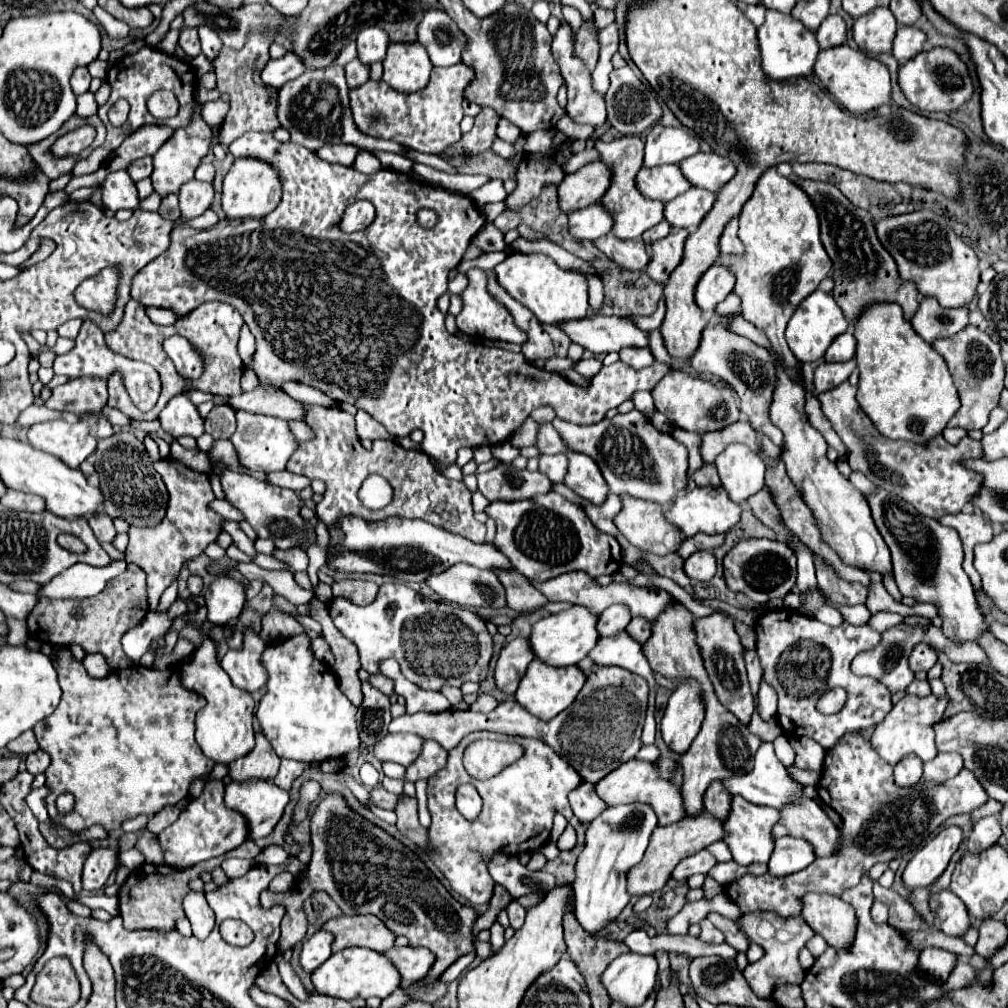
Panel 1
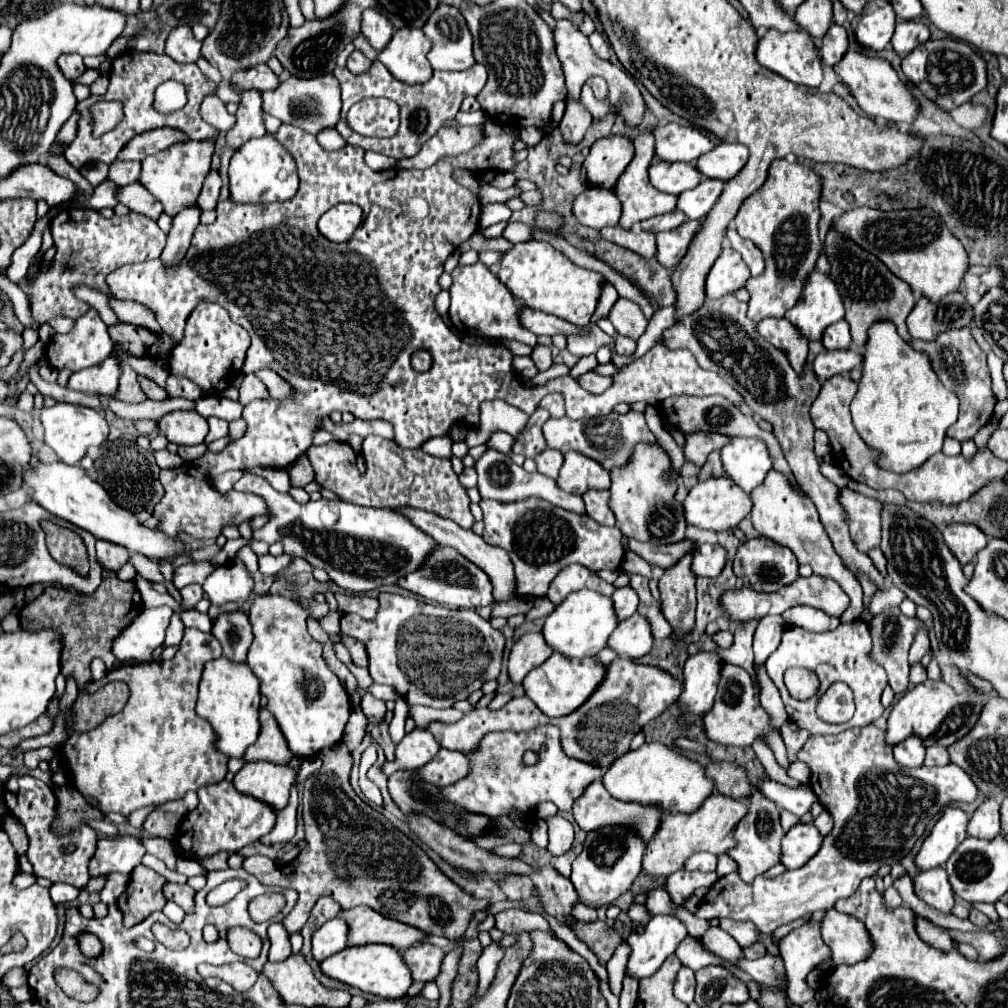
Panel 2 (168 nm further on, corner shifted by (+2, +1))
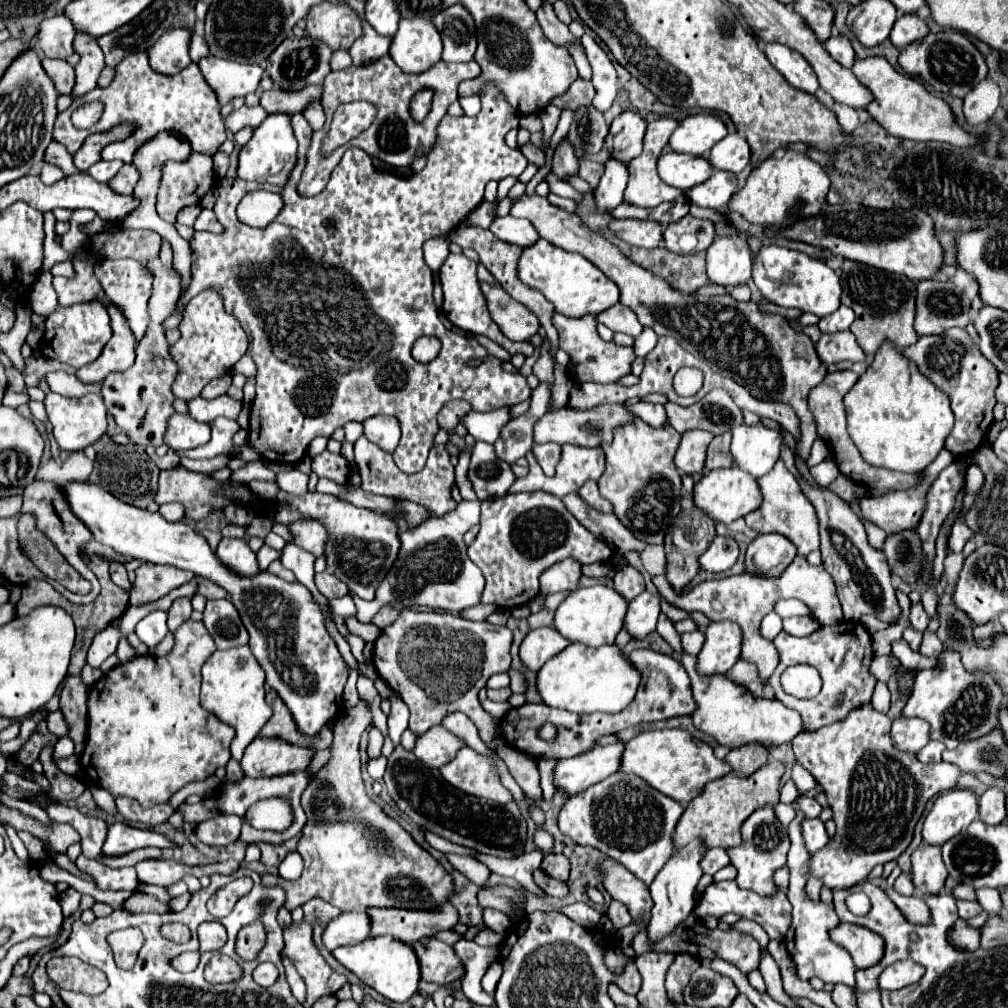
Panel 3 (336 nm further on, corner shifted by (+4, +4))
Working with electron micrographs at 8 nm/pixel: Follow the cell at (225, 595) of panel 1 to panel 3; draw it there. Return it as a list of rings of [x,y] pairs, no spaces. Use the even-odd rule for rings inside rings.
[[[223,537],[215,555],[227,569],[237,573],[239,577],[255,577],[259,573],[255,553],[249,549],[245,539]]]

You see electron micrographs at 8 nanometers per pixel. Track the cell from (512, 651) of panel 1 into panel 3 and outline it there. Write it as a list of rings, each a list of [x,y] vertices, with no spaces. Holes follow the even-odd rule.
[[[539,627],[527,633],[527,637],[521,643],[519,657],[521,657],[523,667],[531,671],[539,671],[547,659],[555,657],[567,645],[569,641],[561,633],[557,633],[557,629]]]

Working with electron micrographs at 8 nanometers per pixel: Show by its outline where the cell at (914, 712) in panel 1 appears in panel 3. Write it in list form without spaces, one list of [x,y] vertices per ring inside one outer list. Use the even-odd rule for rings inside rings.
[[[943,651],[935,669],[923,669],[915,675],[911,697],[903,707],[903,717],[919,717],[931,725],[931,739],[945,743],[947,749],[955,749],[959,743],[979,739],[999,725],[997,711],[1001,707],[1003,693],[987,673],[967,673],[961,665],[959,653]]]

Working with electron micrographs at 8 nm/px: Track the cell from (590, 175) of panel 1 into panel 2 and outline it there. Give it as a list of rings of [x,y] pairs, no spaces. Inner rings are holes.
[[[607,136],[591,146],[583,164],[583,176],[593,186],[613,188],[631,160],[633,140],[627,136]]]

